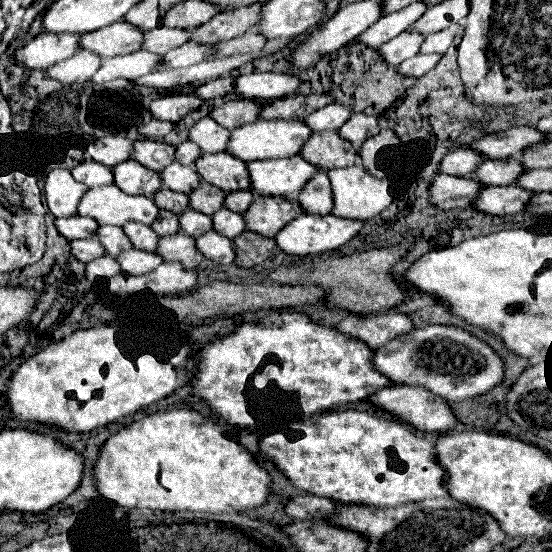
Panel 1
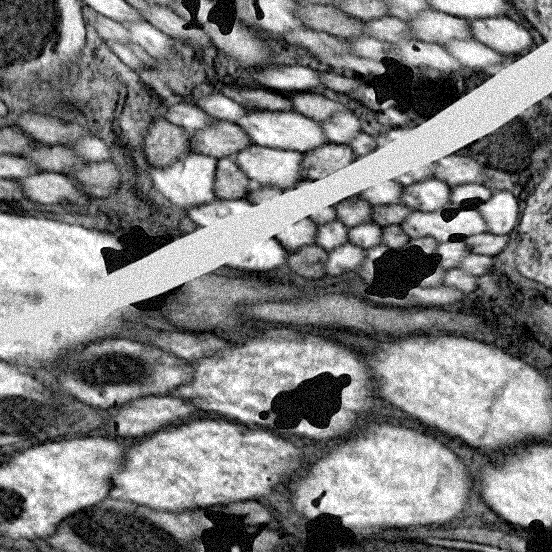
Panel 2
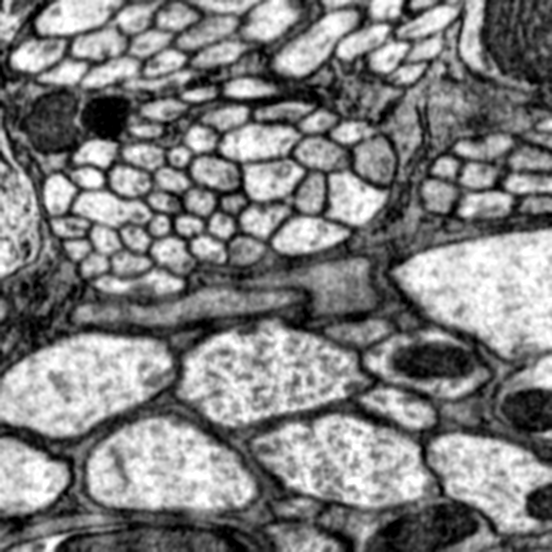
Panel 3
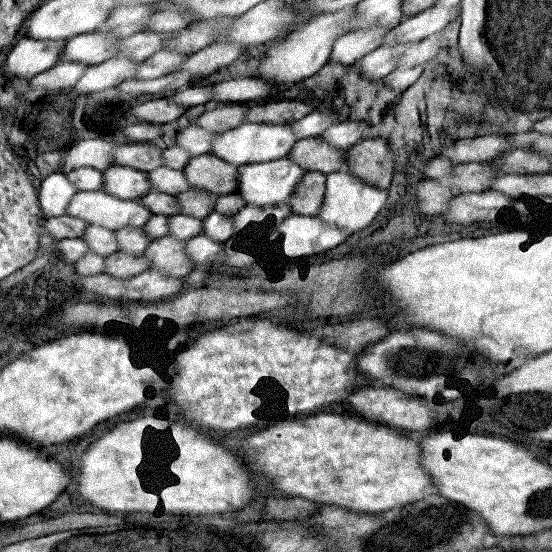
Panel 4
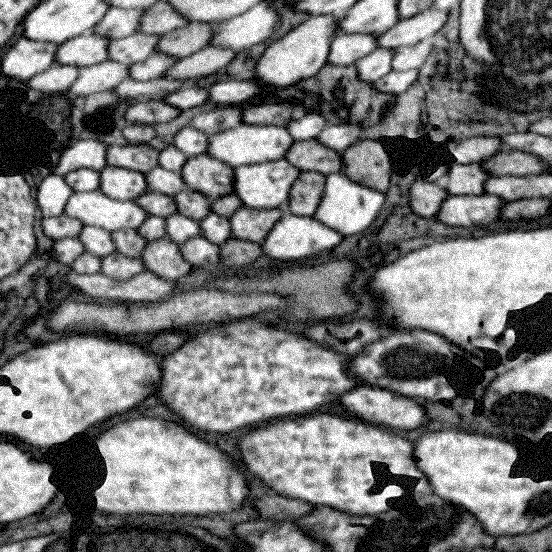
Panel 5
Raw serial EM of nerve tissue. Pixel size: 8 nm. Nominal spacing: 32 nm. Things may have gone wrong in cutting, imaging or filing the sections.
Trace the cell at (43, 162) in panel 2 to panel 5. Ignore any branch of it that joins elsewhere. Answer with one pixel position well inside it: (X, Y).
(465, 179)

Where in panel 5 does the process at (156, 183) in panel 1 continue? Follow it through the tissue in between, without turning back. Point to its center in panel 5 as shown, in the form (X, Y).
(119, 184)

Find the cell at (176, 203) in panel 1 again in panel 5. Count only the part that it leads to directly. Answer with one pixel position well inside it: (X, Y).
(155, 204)

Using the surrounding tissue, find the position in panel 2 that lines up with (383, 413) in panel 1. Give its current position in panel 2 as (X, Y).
(172, 421)

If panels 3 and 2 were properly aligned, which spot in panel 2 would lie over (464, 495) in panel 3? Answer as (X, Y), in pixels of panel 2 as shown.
(88, 498)

